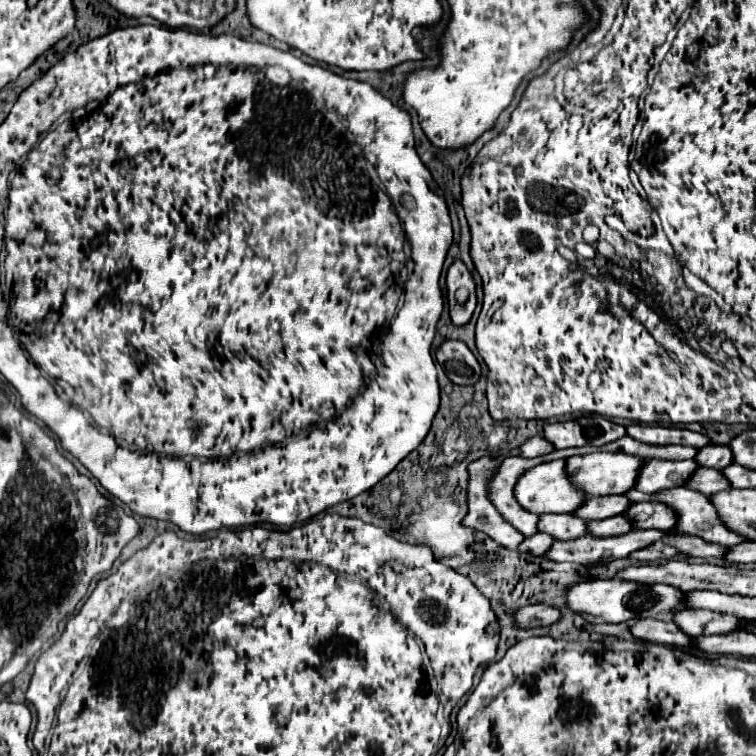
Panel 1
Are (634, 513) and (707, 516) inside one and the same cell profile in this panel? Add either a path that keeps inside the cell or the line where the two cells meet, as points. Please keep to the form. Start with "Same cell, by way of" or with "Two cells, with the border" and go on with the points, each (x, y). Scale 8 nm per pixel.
Two cells, with the border (634, 502), (648, 500), (665, 502), (679, 516), (679, 523), (676, 524), (675, 529)

